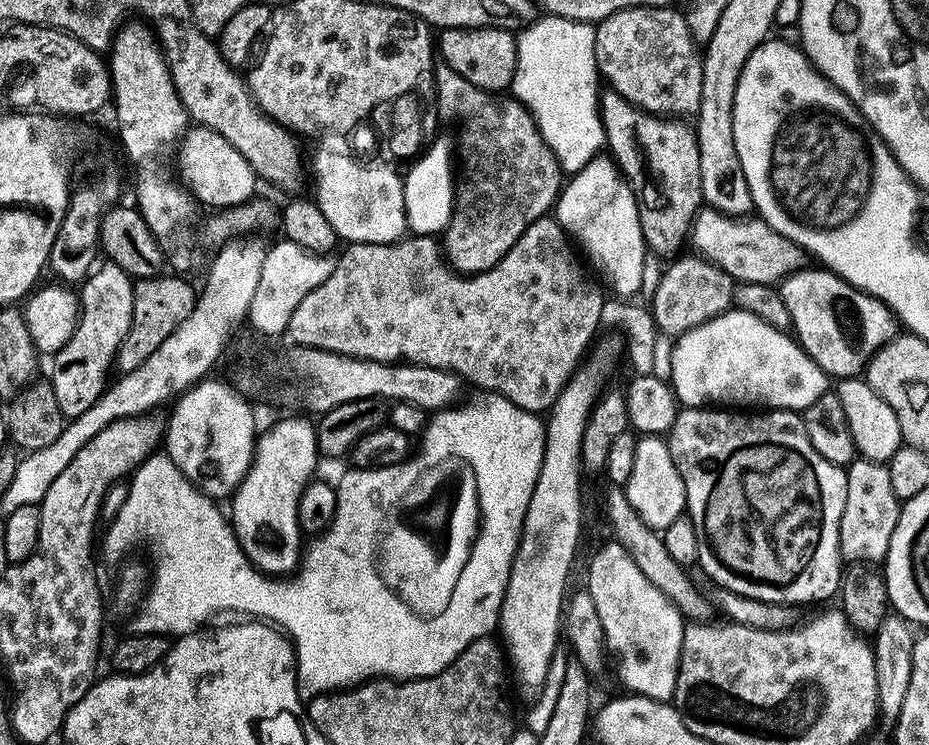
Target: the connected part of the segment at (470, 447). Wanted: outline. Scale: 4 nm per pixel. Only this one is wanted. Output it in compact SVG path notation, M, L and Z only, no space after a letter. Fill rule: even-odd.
M488 398L485 404L468 404L465 408L461 406L453 407L451 410L440 410L435 413L436 416L427 421L426 427L422 433L422 441L424 440L424 449L420 453L417 451L415 454L409 455L408 459L403 460L401 464L394 464L386 466L385 468L358 468L355 466L349 467L349 472L345 474L341 480L336 484L336 517L332 519L332 524L325 532L321 532L319 536L311 541L312 545L305 547L302 552L302 559L294 574L289 575L287 578L273 578L263 572L258 571L257 568L249 562L246 554L240 548L240 543L236 540L236 535L232 532L232 525L220 513L220 508L213 497L208 496L200 491L195 484L191 484L186 478L186 474L182 474L182 470L178 470L178 466L174 466L174 462L166 454L153 454L144 460L135 472L131 473L130 479L127 481L128 493L126 500L122 503L121 509L123 512L170 512L170 514L186 514L186 522L194 522L194 528L200 528L202 534L202 554L206 554L204 564L206 568L214 570L214 578L216 580L150 580L150 587L147 589L146 598L139 601L138 607L135 609L136 617L132 620L131 631L136 634L158 634L159 636L167 636L169 638L179 638L188 635L189 632L197 631L209 623L208 620L211 616L216 616L219 612L241 612L241 617L255 618L257 621L267 622L269 625L275 626L281 633L287 635L288 639L292 641L296 650L296 688L300 691L301 701L307 702L314 697L319 696L322 692L334 692L337 690L347 690L353 686L359 686L369 680L377 678L391 678L397 682L406 680L419 680L422 676L436 676L443 668L449 668L456 660L457 656L462 654L462 650L466 650L466 646L470 646L470 642L474 642L478 638L489 635L493 629L497 627L500 618L500 607L503 606L504 591L507 588L507 580L510 578L510 566L512 559L516 553L516 547L520 544L520 532L524 529L524 519L526 518L526 506L530 506L530 494L534 494L534 486L538 482L538 474L540 473L540 458L544 451L544 442L546 439L546 424L537 413L526 412L523 408L517 406L514 402L503 398Z

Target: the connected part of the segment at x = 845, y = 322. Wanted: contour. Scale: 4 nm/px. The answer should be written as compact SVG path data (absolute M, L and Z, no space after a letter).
M805 266L799 272L791 272L779 281L778 289L792 319L791 331L804 353L832 378L856 378L867 369L869 360L882 346L886 346L898 334L898 321L887 306L870 293L852 284L823 267Z

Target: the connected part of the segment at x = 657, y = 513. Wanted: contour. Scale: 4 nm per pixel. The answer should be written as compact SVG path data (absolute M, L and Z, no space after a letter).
M641 435L637 439L634 470L630 470L626 491L630 506L634 506L638 518L642 518L646 526L663 530L674 518L685 515L688 503L684 479L678 474L678 466L674 466L674 458L670 458L667 443L659 435Z

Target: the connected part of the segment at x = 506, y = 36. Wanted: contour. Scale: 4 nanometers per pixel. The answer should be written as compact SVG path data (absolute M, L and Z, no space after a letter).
M445 28L438 36L438 56L448 63L450 70L462 74L466 82L478 86L483 92L500 94L511 89L512 86L515 74L516 41L517 37L506 28Z

